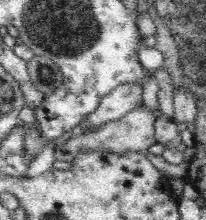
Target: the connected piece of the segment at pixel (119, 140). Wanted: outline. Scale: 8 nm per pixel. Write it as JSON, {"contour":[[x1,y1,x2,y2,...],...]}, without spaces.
{"contour":[[141,103,138,107,130,110,125,116,119,118,119,120,99,126,93,132,72,136,64,144,57,145,54,151,54,159,55,161,73,162,77,155,81,154,81,152,89,152,89,150,119,152,135,150,147,152,151,146,158,144,158,141,154,137,155,120,157,120,155,112]]}

